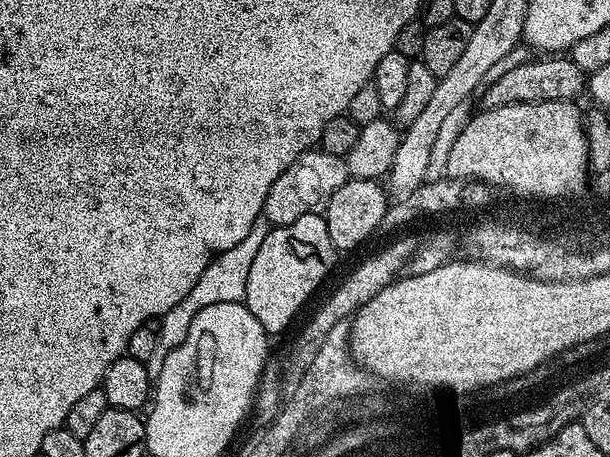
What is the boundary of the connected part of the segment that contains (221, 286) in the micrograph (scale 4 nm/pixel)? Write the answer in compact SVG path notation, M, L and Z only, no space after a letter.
M260 216L253 224L253 228L249 228L248 234L238 244L233 244L233 248L216 254L212 258L211 263L205 268L205 272L201 272L201 280L197 280L197 284L193 284L189 296L185 296L185 300L181 300L181 304L177 304L169 313L158 319L157 348L155 354L149 356L147 361L147 370L152 376L158 375L159 370L164 366L165 356L169 352L173 352L173 348L177 348L181 344L181 340L185 340L185 336L189 332L189 324L193 320L193 316L197 316L197 312L201 312L201 308L209 308L209 304L243 302L246 299L249 267L253 265L253 259L257 257L257 252L265 240L268 229L267 219Z

